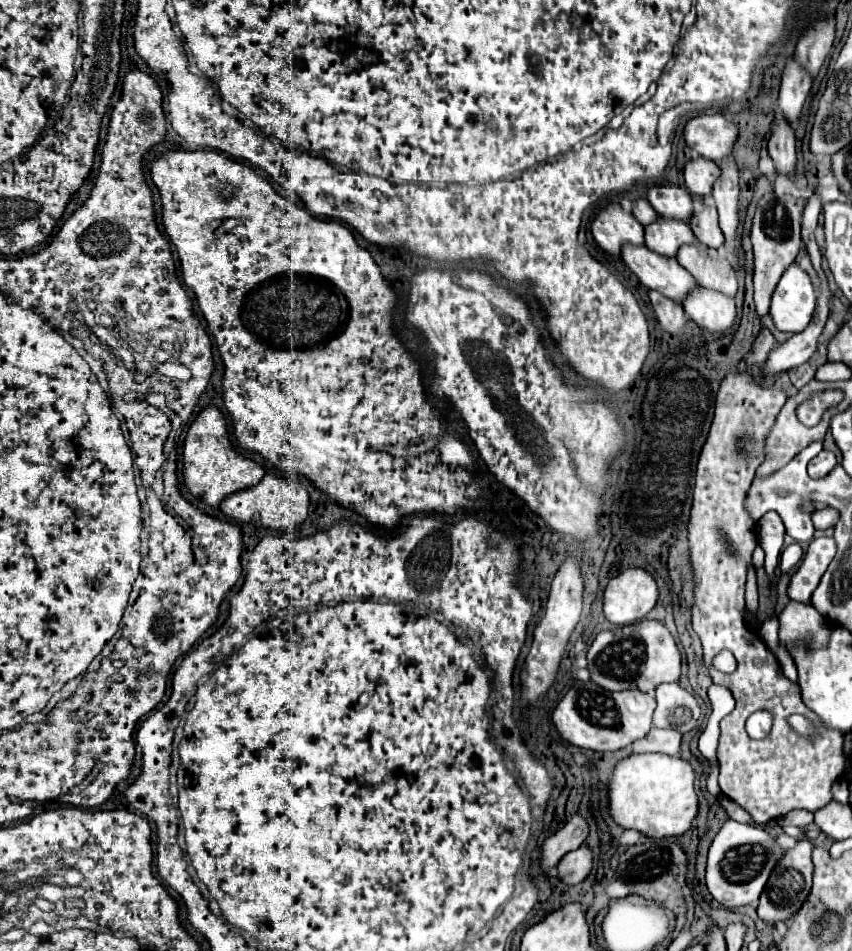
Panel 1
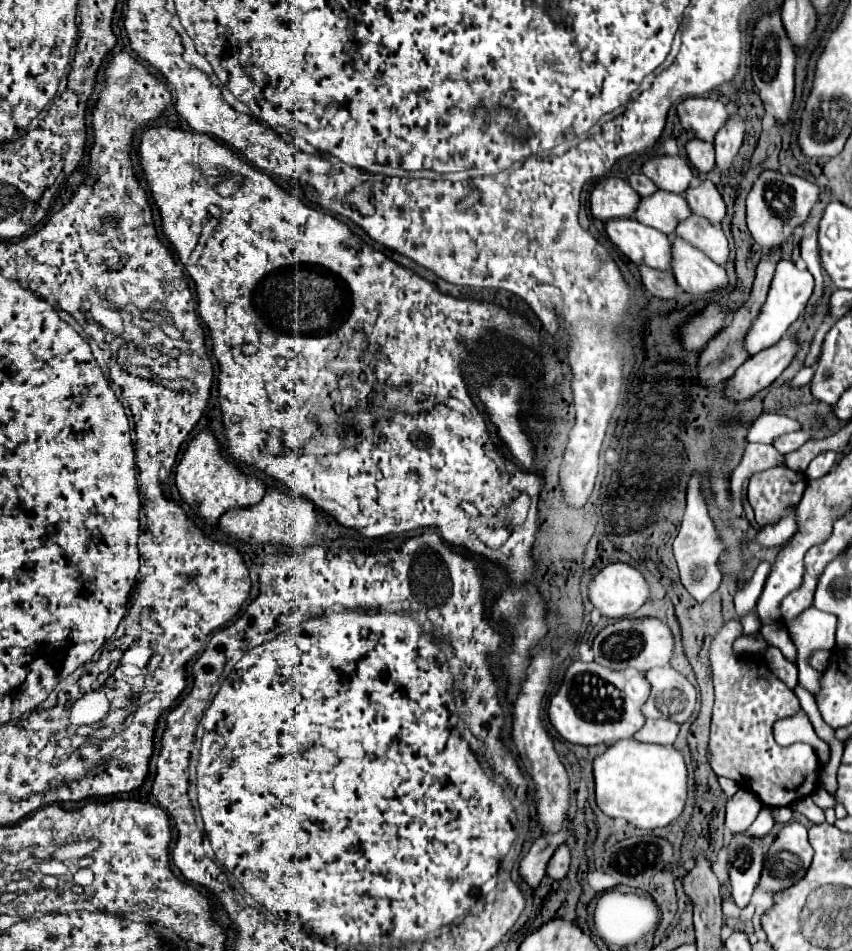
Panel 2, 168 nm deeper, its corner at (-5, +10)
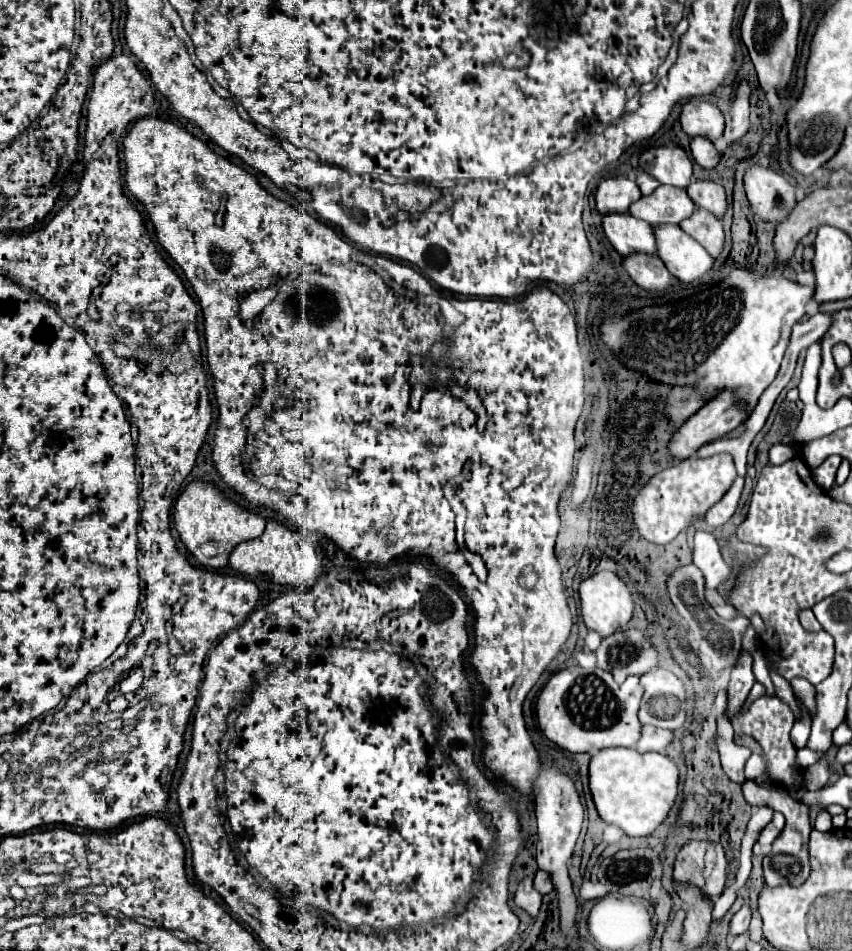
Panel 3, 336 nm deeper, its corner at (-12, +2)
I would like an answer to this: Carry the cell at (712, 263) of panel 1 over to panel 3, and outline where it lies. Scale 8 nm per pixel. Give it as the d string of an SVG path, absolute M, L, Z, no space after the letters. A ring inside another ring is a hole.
M695 210L691 218L683 220L679 224L691 238L695 238L713 258L719 258L723 246L725 246L725 234L723 234L723 224L719 218L715 218L707 210Z

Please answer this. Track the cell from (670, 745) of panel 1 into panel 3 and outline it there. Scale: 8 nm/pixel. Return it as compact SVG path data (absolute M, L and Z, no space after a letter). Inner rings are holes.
M643 726L643 736L637 744L639 752L665 752L669 744L675 740L675 734L671 730L663 730L657 726Z

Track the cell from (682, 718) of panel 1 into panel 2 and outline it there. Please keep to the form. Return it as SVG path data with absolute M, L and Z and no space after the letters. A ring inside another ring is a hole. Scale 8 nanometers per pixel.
M652 668L646 672L652 686L648 702L644 702L642 714L646 718L668 718L682 724L690 718L696 704L694 686L674 668Z

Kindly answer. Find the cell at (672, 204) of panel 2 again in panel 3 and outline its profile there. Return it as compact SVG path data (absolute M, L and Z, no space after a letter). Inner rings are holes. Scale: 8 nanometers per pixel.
M659 186L651 196L641 196L639 202L631 204L629 214L657 228L661 224L679 224L681 220L689 218L693 210L695 204L685 190Z

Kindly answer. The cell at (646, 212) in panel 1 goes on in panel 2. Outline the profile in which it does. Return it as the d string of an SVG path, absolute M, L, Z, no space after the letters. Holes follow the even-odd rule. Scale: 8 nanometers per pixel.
M632 174L632 176L628 178L628 182L630 182L630 186L632 186L640 196L648 196L648 194L656 192L656 184L654 184L648 176L644 176L644 174Z

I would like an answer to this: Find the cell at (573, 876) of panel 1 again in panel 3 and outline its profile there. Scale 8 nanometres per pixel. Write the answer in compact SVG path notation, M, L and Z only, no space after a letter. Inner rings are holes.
M537 870L535 874L535 888L541 894L549 894L553 890L553 882L551 882L551 874L547 874L545 870Z

